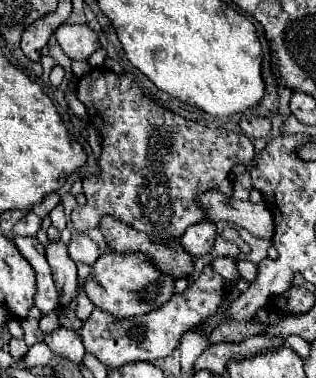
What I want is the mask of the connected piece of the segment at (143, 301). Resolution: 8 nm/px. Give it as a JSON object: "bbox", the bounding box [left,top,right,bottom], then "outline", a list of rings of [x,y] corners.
{"bbox":[85,252,175,318],"outline":[[[103,252],[93,266],[93,276],[85,282],[85,292],[95,306],[111,312],[113,316],[131,318],[167,304],[167,300],[175,294],[175,278],[169,274],[165,276],[165,272],[161,272],[155,262],[141,252]]]}

